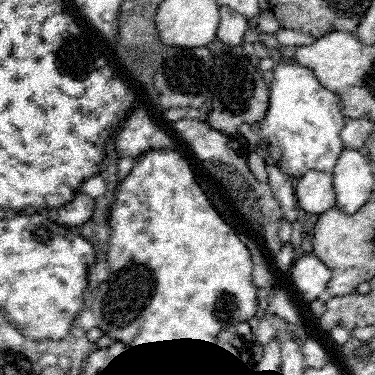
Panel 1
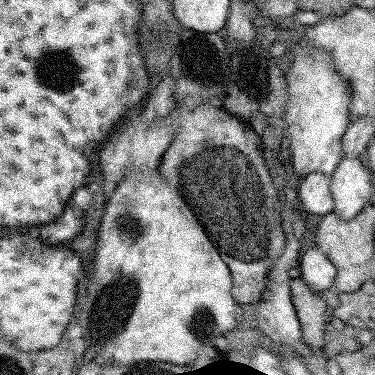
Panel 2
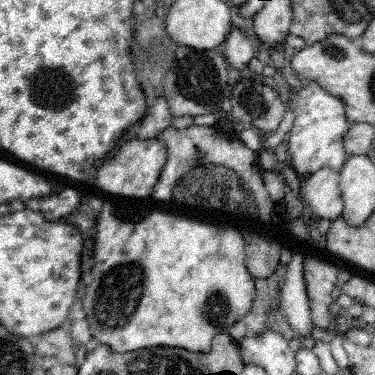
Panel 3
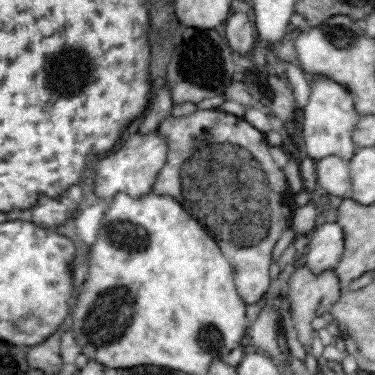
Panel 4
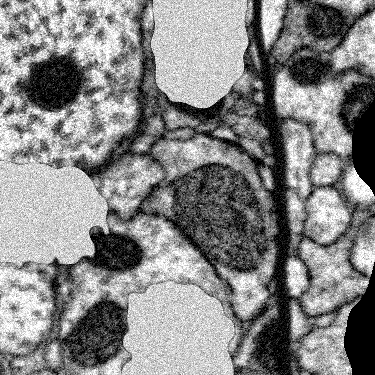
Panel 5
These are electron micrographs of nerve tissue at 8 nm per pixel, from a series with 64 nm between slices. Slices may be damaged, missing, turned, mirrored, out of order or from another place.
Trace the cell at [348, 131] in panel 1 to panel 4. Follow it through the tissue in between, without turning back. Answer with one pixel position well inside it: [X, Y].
[367, 133]

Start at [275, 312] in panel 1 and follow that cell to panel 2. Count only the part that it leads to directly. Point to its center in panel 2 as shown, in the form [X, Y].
[276, 318]

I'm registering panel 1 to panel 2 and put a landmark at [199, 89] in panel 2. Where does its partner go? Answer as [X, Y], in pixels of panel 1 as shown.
[183, 105]

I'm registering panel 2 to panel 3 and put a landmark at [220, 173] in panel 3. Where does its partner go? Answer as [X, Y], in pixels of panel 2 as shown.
[231, 154]

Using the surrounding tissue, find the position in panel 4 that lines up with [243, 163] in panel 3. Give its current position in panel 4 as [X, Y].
[254, 142]

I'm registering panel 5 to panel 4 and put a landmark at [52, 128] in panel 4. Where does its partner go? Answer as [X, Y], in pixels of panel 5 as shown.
[35, 137]

